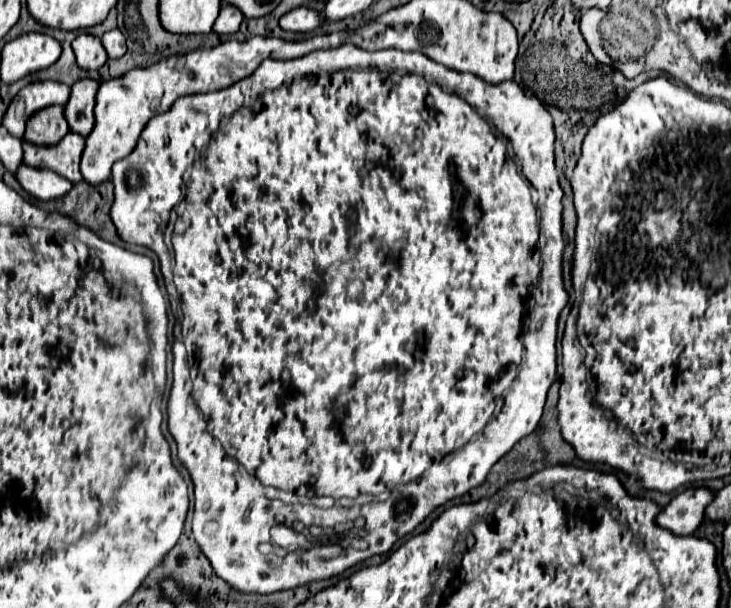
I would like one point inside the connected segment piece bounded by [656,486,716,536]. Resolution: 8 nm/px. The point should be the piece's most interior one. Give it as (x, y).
(684, 514)

